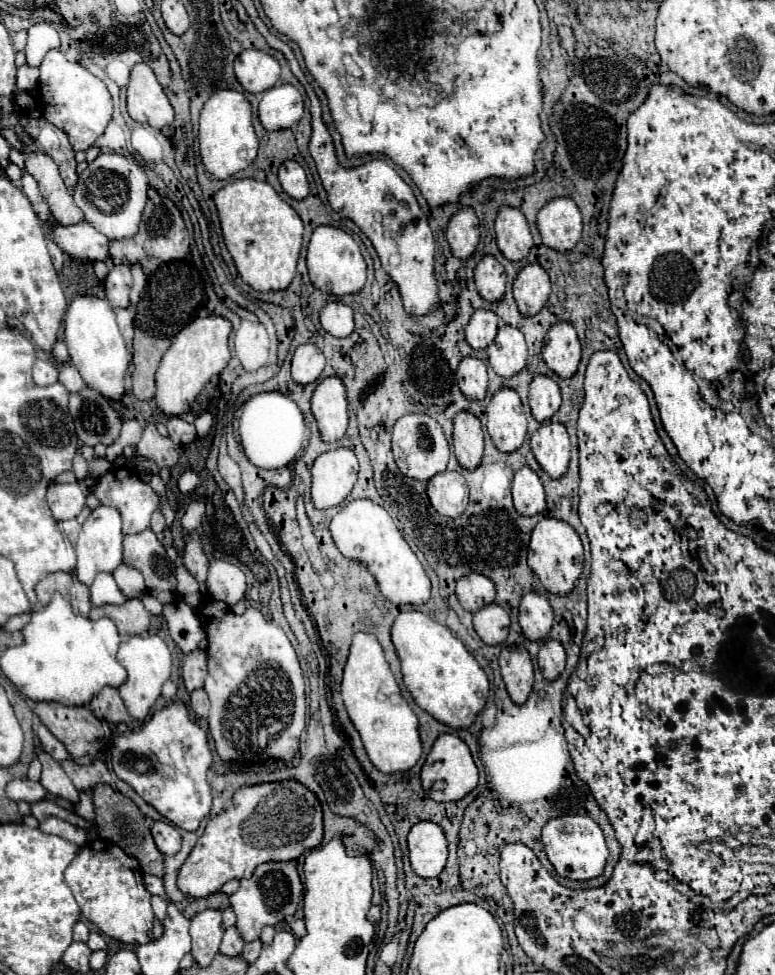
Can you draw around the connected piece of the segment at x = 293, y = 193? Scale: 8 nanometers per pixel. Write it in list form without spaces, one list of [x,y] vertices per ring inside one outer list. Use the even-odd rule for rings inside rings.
[[[285,161],[279,167],[279,183],[283,191],[293,199],[305,199],[309,195],[307,175],[297,161]]]

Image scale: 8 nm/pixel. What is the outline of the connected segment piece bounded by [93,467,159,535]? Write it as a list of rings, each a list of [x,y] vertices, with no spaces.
[[[115,467],[109,473],[105,473],[103,477],[97,479],[95,487],[93,487],[93,495],[103,503],[103,505],[111,505],[121,513],[123,519],[123,533],[141,533],[145,529],[149,529],[149,521],[151,515],[159,509],[159,495],[139,479],[139,475],[129,469],[129,467]]]

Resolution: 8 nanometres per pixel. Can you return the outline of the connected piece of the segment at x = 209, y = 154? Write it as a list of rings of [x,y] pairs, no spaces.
[[[219,89],[207,99],[199,119],[199,147],[205,171],[215,179],[229,179],[237,171],[243,171],[251,165],[257,155],[259,139],[251,123],[251,105],[243,93]]]

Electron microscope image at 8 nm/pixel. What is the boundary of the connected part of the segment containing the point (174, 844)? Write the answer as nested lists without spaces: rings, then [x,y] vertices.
[[[157,821],[151,827],[151,833],[153,833],[157,849],[163,855],[175,855],[181,849],[181,835],[179,835],[179,831],[177,831],[175,825],[165,823],[165,821]]]

